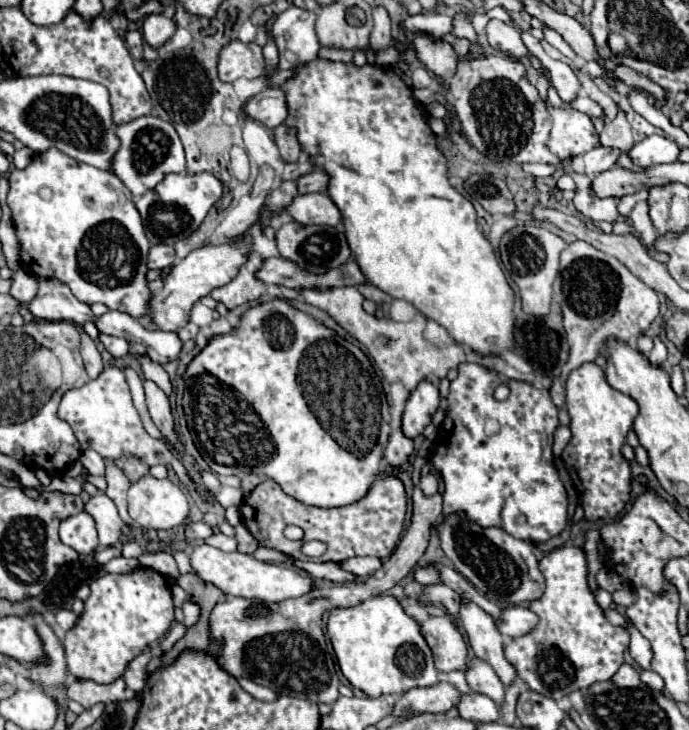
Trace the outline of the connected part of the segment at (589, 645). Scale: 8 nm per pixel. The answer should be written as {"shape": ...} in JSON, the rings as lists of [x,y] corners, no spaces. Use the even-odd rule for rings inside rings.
{"shape":[[[575,546],[551,550],[539,568],[547,580],[545,594],[531,602],[531,610],[541,618],[537,628],[525,636],[513,638],[505,646],[505,656],[517,676],[535,692],[559,700],[573,690],[585,690],[593,682],[611,680],[623,664],[623,652],[629,646],[629,632],[607,622],[587,584],[585,552]]]}

